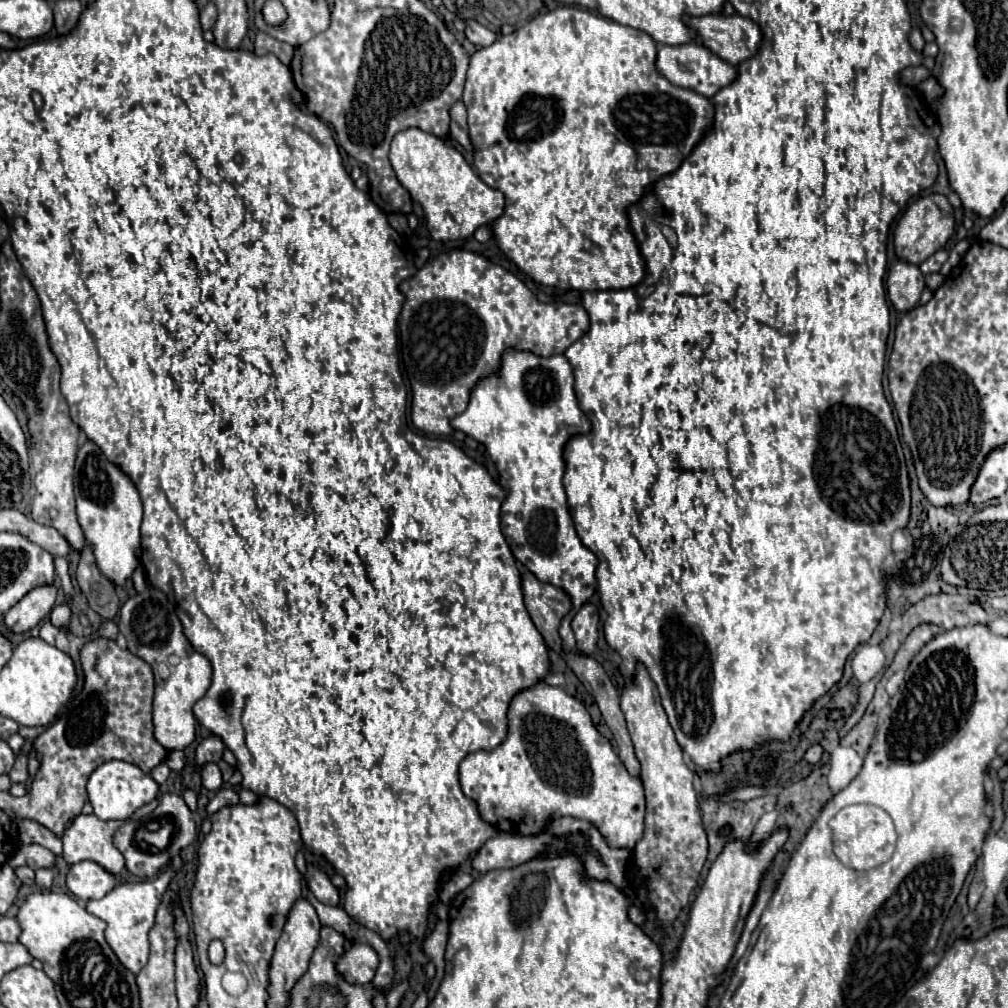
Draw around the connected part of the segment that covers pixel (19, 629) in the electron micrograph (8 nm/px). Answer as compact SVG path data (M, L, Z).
M57 583L39 585L31 589L21 601L17 601L5 613L5 625L13 633L25 633L37 623L41 623L53 609L57 597Z

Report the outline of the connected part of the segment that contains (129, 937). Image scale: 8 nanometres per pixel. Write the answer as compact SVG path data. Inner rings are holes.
M178 853L172 858L172 862L166 871L160 874L153 881L143 881L143 883L121 883L117 885L111 893L107 893L103 899L91 899L85 903L85 909L103 919L107 924L105 930L105 938L107 943L111 945L111 949L115 951L115 955L119 957L119 961L131 971L131 973L139 973L147 959L149 959L149 939L147 933L151 931L153 923L155 923L155 913L157 907L161 905L161 897L165 893L168 884L176 873L182 868L182 861Z

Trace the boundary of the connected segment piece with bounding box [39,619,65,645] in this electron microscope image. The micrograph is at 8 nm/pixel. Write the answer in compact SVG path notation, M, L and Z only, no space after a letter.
M45 619L43 625L41 625L41 629L39 629L39 637L41 637L45 643L55 645L55 635L57 635L59 631L65 631L65 627L55 627L49 619Z

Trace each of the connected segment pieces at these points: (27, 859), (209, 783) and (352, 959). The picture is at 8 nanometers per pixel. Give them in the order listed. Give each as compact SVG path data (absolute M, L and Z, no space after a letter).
M21 845L17 853L7 861L13 869L17 867L31 867L31 869L53 869L55 867L55 855L49 849L43 849L41 845Z
M215 763L203 765L203 769L201 769L201 783L203 783L205 789L211 789L211 791L217 791L223 785L221 771L219 771L219 767Z
M355 943L339 961L339 973L351 983L369 983L377 969L377 953L367 943Z

